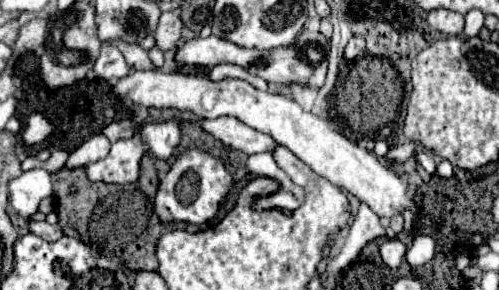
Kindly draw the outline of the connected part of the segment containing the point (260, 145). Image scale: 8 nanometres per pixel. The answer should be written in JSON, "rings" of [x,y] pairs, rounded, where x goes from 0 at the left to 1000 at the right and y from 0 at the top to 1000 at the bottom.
{"rings":[[[437,403],[429,417],[397,410],[397,438],[417,466],[425,466],[429,479],[445,486],[449,500],[477,514],[493,534],[545,521],[553,507],[553,486],[541,466],[529,466],[505,438],[493,438],[485,417],[469,403]]]}

